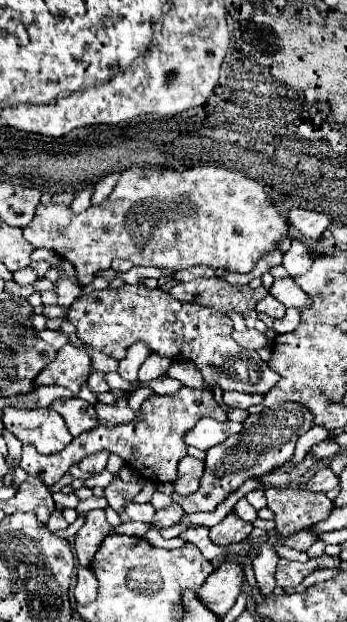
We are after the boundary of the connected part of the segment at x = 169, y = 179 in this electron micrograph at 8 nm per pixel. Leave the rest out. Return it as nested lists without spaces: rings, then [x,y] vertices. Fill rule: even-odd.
[[[130,167],[122,171],[114,191],[100,205],[92,205],[80,215],[74,215],[68,205],[38,205],[34,219],[24,227],[24,239],[34,247],[56,251],[62,259],[70,261],[76,269],[76,283],[86,287],[94,281],[96,273],[110,269],[114,257],[128,259],[142,267],[160,269],[188,269],[204,265],[212,269],[226,269],[230,273],[250,273],[258,259],[278,249],[288,233],[288,223],[278,215],[266,197],[264,185],[248,179],[238,171],[224,167],[192,167],[182,173],[162,167]],[[184,195],[184,213],[180,213],[180,199]]]

